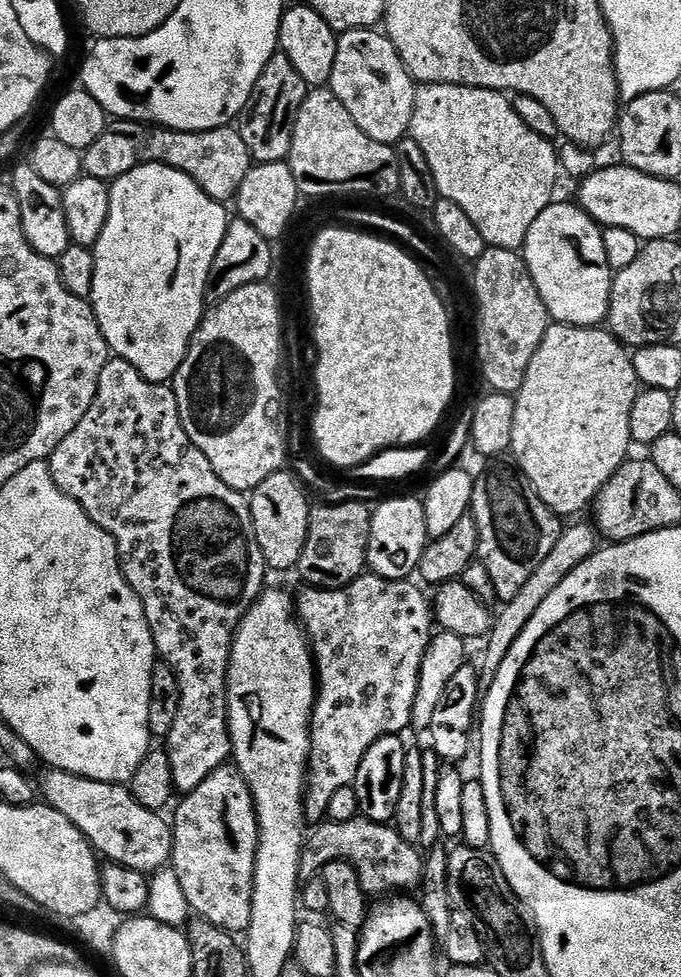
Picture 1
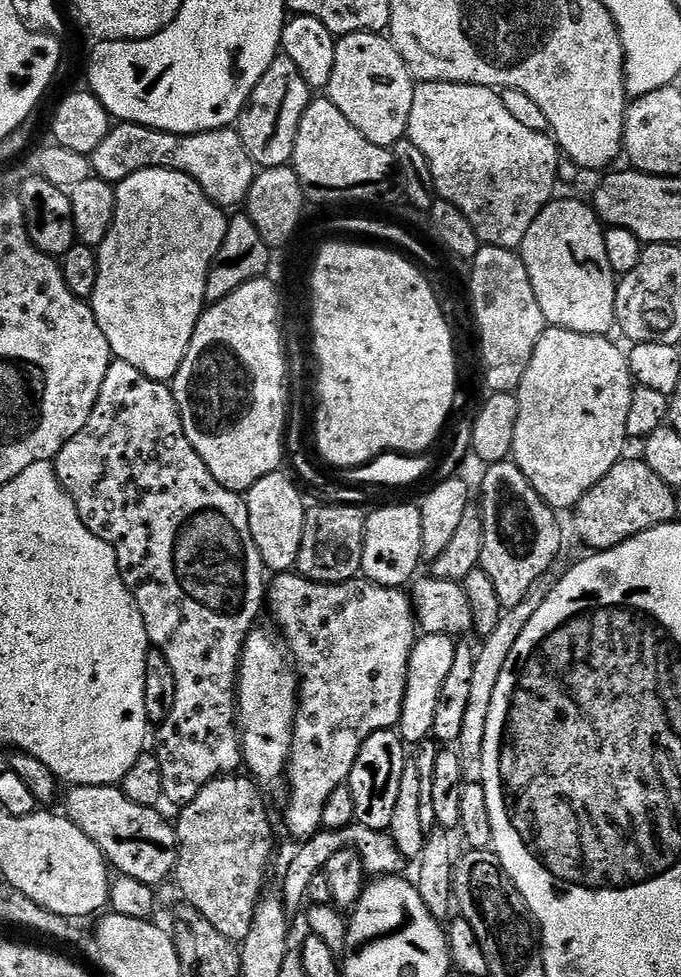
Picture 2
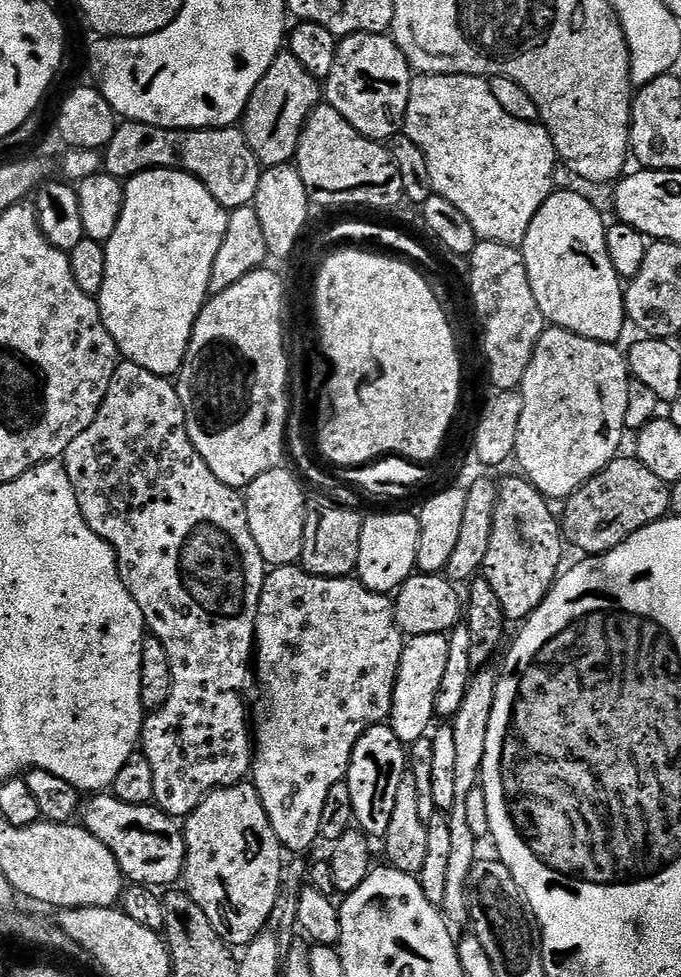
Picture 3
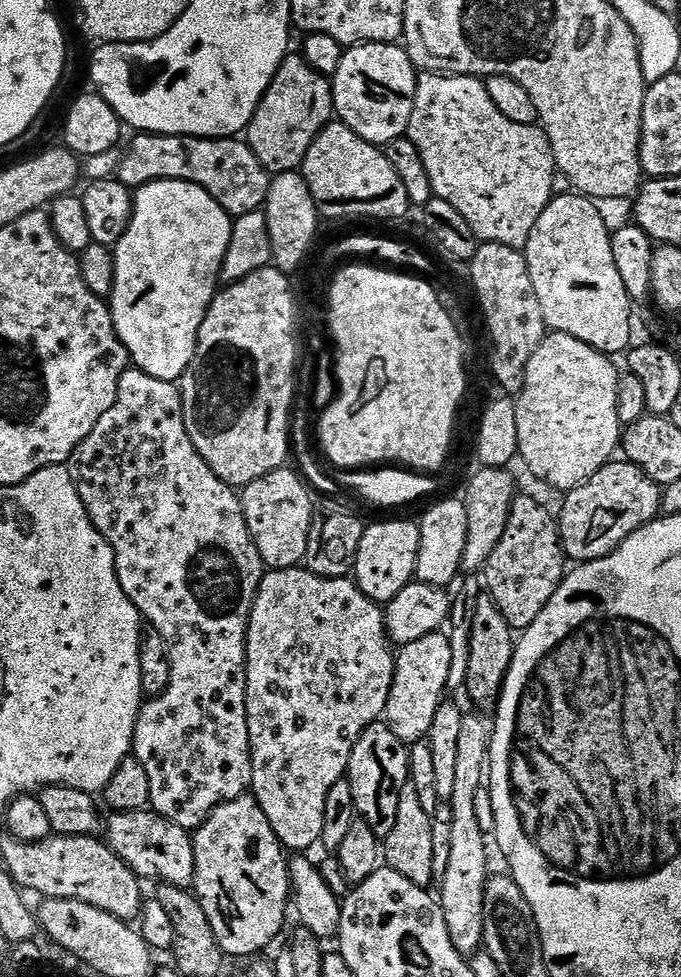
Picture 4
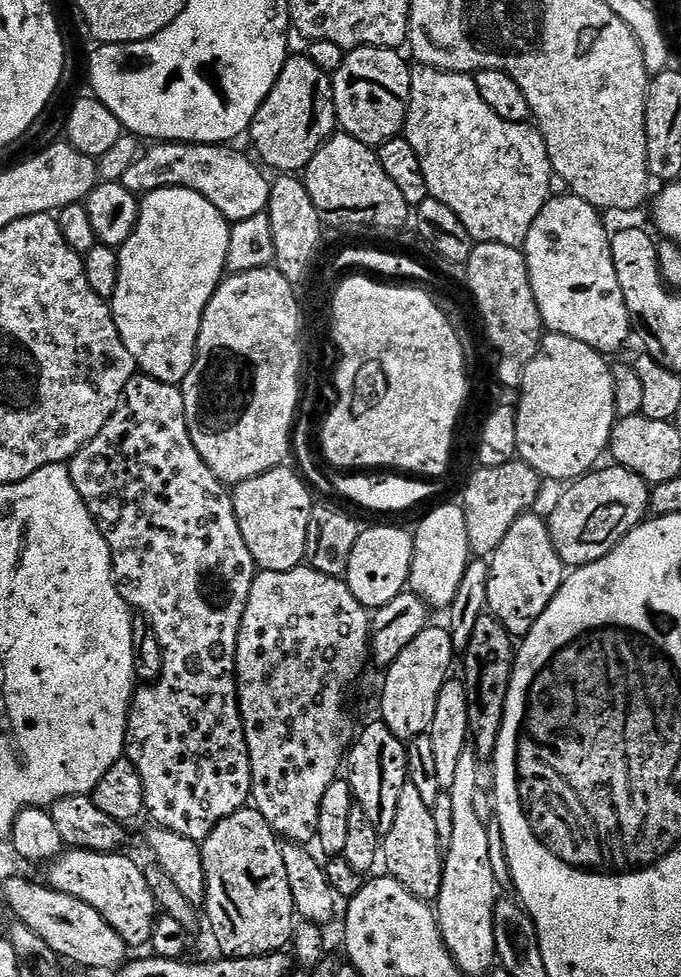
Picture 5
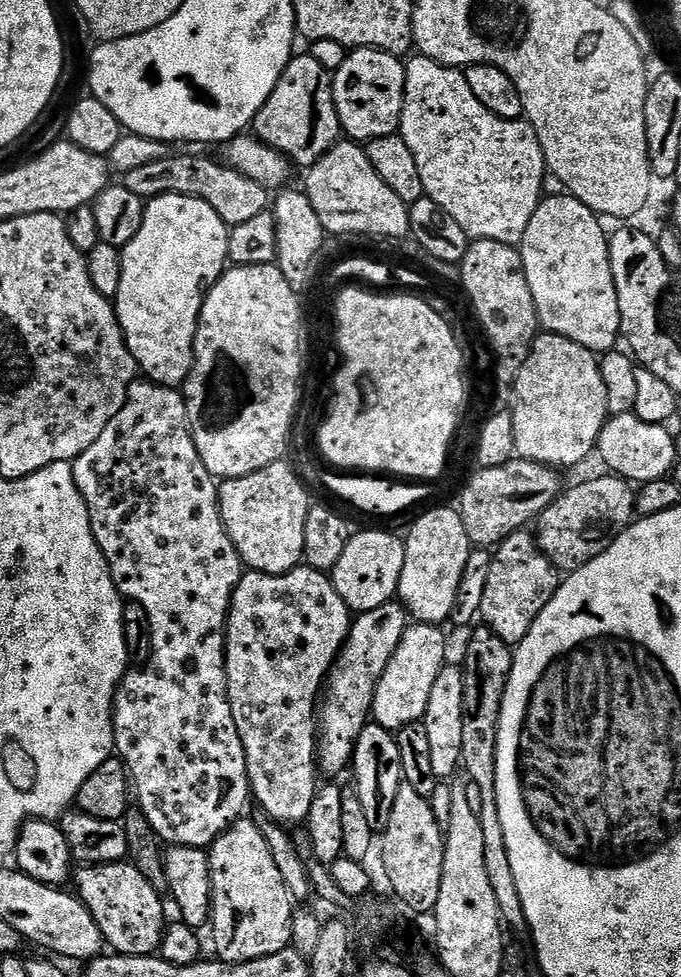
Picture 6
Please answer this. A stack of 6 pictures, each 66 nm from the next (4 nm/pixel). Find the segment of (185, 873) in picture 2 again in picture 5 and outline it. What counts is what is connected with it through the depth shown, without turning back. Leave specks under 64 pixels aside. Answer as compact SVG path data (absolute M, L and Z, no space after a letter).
M245 806L239 808L228 818L222 818L218 826L200 844L200 853L202 854L202 866L206 876L206 898L204 899L203 911L208 911L208 924L212 927L212 936L216 939L216 944L221 948L223 955L228 958L250 958L251 956L266 956L270 952L279 952L291 941L292 930L294 927L294 917L296 916L296 907L294 898L290 894L290 881L286 879L286 866L282 866L282 844L275 832L262 818L262 814L254 806Z

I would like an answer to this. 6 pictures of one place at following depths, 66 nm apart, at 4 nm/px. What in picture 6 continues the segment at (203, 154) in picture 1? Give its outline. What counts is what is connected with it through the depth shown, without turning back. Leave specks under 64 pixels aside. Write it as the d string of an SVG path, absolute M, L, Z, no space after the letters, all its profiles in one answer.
M173 154L158 162L150 162L147 166L123 173L122 183L126 190L144 197L145 201L166 194L182 194L198 198L206 202L206 206L212 207L214 214L218 214L218 218L222 218L222 222L229 226L247 222L248 219L269 211L269 189L258 186L258 182L254 182L252 178L238 174L227 164L216 160L211 160L208 156Z

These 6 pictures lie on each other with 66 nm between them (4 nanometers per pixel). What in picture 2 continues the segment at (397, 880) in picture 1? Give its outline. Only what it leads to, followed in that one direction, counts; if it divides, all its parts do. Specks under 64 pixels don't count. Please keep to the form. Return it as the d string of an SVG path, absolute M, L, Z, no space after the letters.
M355 822L349 828L343 828L342 830L334 830L333 832L321 830L315 836L303 841L297 848L300 849L293 854L292 861L289 862L288 869L284 872L282 899L284 908L289 914L296 914L300 907L302 907L301 909L305 907L310 878L314 878L316 872L324 871L326 862L330 862L330 857L333 854L338 854L338 850L343 848L353 848L369 877L398 876L405 871L403 868L406 864L406 858L402 854L402 850L398 850L398 846L394 846L394 838L391 832L370 830L366 826Z

